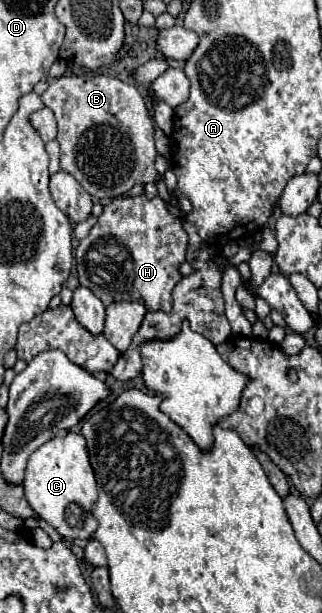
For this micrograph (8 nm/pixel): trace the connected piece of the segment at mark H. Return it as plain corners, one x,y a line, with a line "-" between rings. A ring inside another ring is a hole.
145,195
141,197
117,197
113,199
109,205
105,205
99,221
95,223
95,227
89,231
89,235
79,243
77,251
75,251
75,261
77,261
77,273
79,273
79,283
89,287
105,305
109,305
111,301
135,301
139,297
145,299
145,305
147,309
171,309
171,289
177,285
177,281
181,279
181,273
179,273
179,265
185,261
185,251
187,251
187,233
181,225
181,219
173,217
165,205
165,201
161,197
155,197
155,199
147,199

